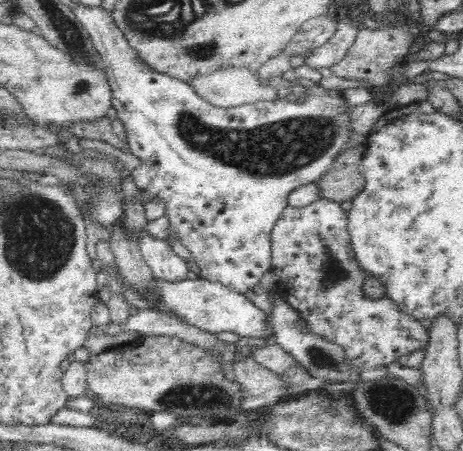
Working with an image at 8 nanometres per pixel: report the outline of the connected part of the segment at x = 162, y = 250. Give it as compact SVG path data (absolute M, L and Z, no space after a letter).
M147 231L142 234L138 247L157 280L170 284L188 280L189 265L174 253L168 240L154 238Z

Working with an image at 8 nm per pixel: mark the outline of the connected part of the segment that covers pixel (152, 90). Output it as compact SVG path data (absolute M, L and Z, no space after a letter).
M78 3L72 7L76 18L84 25L86 32L90 35L93 48L98 51L101 65L107 70L108 82L112 92L111 104L117 110L117 116L124 123L127 141L130 143L128 151L141 160L141 164L130 173L133 176L133 181L142 192L142 196L147 201L158 201L164 205L163 215L169 220L169 231L177 241L190 250L190 256L200 267L199 278L210 282L218 282L238 293L244 293L258 285L263 274L272 268L271 234L280 215L289 205L288 196L300 186L319 181L320 178L326 176L334 168L336 158L342 150L347 148L346 144L350 142L353 130L352 110L355 106L348 104L348 100L344 98L340 89L328 90L328 88L321 86L319 82L317 84L311 83L307 88L307 95L302 99L295 99L283 90L275 99L260 100L256 104L237 106L236 108L212 106L212 104L200 98L196 91L183 80L152 68L148 61L140 57L140 53L136 52L136 48L130 45L130 41L124 35L124 31L118 27L118 23L114 21L112 14L102 6L90 7Z

